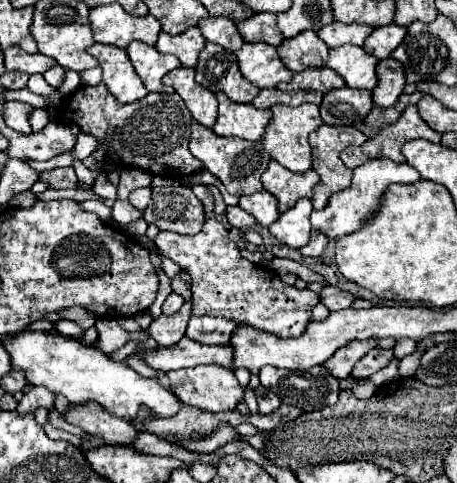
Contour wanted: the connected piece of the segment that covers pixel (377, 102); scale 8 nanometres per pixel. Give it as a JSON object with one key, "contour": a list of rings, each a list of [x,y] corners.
{"contour":[[[384,58],[376,66],[376,76],[378,76],[378,84],[372,90],[372,102],[374,102],[374,106],[390,108],[398,100],[404,84],[406,84],[404,68],[402,68],[402,64],[398,64],[398,60]]]}

